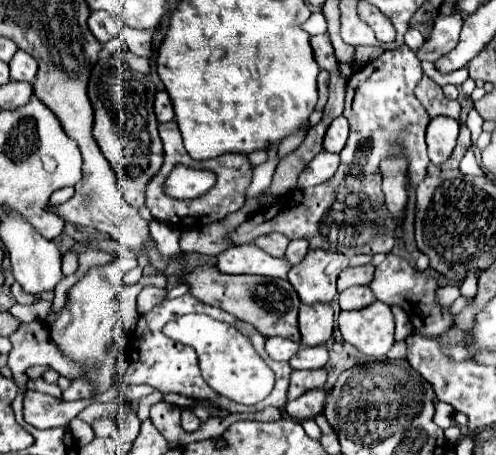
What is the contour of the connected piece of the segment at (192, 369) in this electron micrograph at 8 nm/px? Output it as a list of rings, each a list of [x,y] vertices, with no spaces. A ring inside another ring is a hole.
[[[185,293],[185,295],[181,295],[181,297],[177,297],[177,299],[169,299],[169,301],[163,301],[163,303],[159,303],[153,311],[149,311],[147,315],[143,315],[143,317],[139,317],[139,321],[137,321],[137,327],[135,327],[135,331],[133,331],[133,341],[131,341],[131,363],[129,363],[129,369],[127,369],[127,373],[125,373],[125,383],[147,383],[147,385],[153,385],[155,389],[159,389],[169,401],[173,401],[171,397],[175,397],[175,395],[181,395],[181,397],[187,397],[187,399],[191,399],[191,401],[205,401],[205,403],[215,403],[217,407],[223,407],[223,409],[227,409],[229,413],[235,413],[235,411],[241,411],[241,405],[237,405],[237,403],[233,403],[233,401],[229,401],[229,399],[225,399],[225,397],[221,397],[217,391],[211,391],[211,387],[205,383],[205,379],[201,377],[201,371],[199,371],[199,362],[198,357],[193,347],[185,347],[183,343],[175,343],[173,339],[169,339],[167,335],[163,335],[163,325],[167,323],[167,321],[171,321],[171,319],[175,319],[175,317],[179,317],[179,315],[185,315],[185,313],[207,313],[209,317],[215,317],[217,321],[225,321],[225,323],[229,323],[229,325],[233,325],[233,327],[237,327],[243,335],[247,335],[249,339],[251,339],[251,343],[253,343],[253,347],[257,349],[257,353],[265,359],[265,363],[273,369],[273,373],[275,373],[275,389],[271,391],[271,395],[267,397],[267,399],[263,399],[263,403],[257,403],[255,407],[251,407],[251,409],[255,409],[255,411],[259,411],[259,409],[265,409],[267,405],[273,405],[273,407],[285,407],[285,403],[287,403],[287,387],[289,387],[289,375],[291,375],[291,367],[289,367],[289,363],[281,363],[281,361],[273,361],[271,357],[267,357],[267,353],[265,353],[265,337],[255,329],[255,327],[251,327],[249,323],[243,323],[243,321],[237,321],[233,315],[229,315],[229,313],[225,313],[223,309],[217,309],[217,307],[209,307],[209,305],[205,305],[205,303],[201,303],[199,299],[195,299],[191,293]]]

